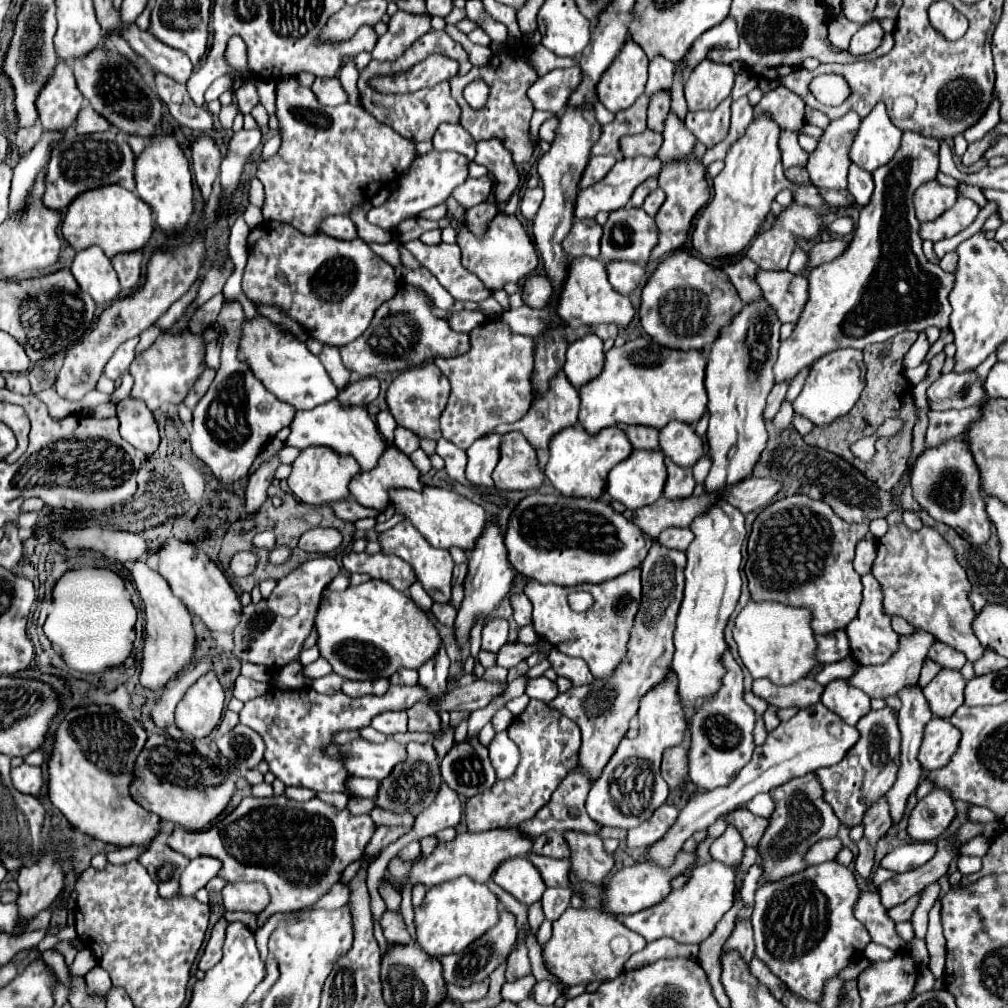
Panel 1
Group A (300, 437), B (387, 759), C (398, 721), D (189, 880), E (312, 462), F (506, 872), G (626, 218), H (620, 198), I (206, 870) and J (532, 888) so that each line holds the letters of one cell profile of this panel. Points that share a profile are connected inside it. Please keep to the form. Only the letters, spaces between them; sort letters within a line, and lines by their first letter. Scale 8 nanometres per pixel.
A
B
C
D I
E
F J
G
H

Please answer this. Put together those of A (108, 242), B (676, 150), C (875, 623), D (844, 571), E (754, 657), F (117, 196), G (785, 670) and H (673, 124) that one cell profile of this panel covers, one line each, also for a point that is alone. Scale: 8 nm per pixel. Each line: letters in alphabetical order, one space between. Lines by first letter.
A F
B H
C
D
E G

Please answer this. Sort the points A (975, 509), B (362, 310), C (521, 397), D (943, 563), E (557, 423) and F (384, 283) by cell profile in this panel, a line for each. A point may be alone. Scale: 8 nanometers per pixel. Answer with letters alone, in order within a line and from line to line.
A
B F
C
D
E

